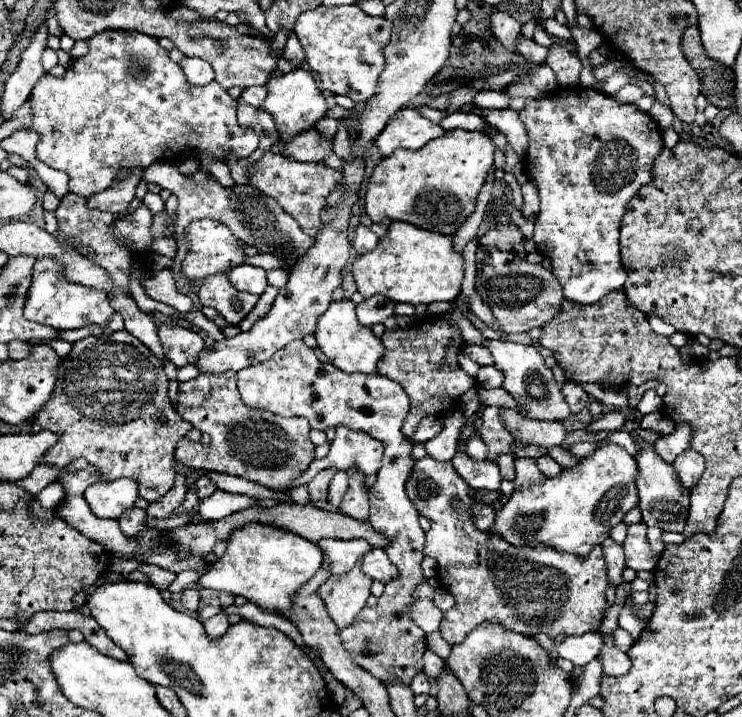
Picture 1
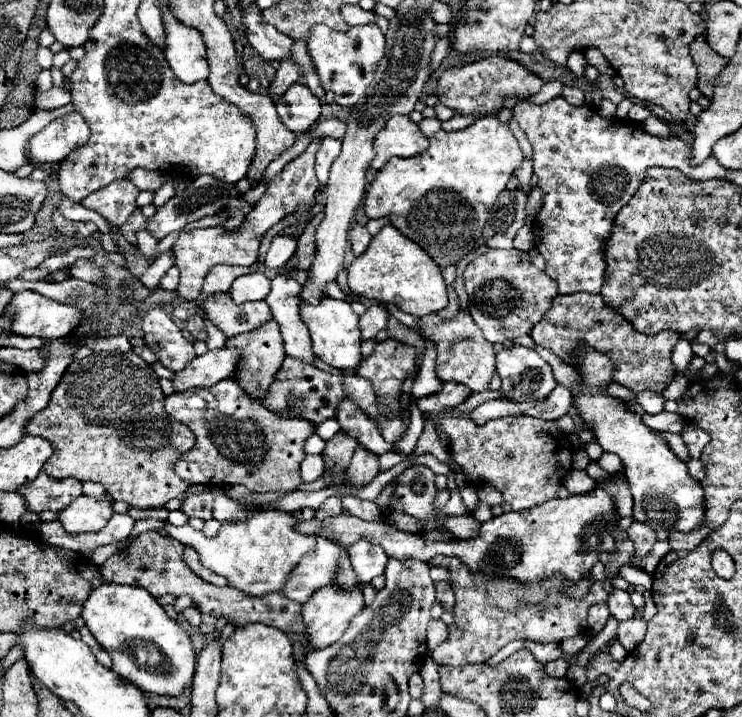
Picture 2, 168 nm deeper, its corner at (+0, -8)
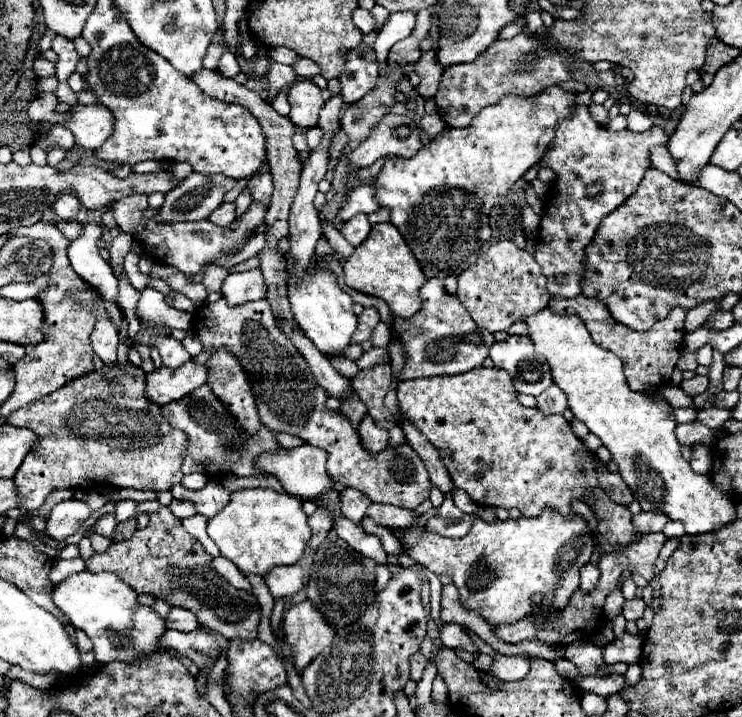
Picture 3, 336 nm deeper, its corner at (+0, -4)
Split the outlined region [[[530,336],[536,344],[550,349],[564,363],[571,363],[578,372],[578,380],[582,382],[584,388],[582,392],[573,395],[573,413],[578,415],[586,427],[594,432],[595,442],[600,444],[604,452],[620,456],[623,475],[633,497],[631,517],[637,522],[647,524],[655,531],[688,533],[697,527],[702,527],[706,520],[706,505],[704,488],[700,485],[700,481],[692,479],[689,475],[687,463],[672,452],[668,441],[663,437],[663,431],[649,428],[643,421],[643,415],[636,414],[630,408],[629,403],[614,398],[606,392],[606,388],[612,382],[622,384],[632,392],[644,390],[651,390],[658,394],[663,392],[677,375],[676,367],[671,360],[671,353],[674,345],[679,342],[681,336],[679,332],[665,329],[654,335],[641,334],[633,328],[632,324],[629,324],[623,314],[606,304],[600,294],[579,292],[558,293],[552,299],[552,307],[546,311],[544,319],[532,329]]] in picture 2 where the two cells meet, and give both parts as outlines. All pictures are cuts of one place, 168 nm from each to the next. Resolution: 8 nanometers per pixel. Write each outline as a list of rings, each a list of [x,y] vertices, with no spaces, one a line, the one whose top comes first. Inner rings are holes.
[[[558,293],[552,299],[552,307],[532,329],[530,336],[536,344],[550,349],[564,363],[570,363],[571,350],[582,343],[594,348],[614,363],[614,381],[632,392],[651,390],[660,394],[677,375],[671,353],[679,342],[679,332],[665,329],[654,335],[641,334],[623,314],[606,304],[600,294]]]
[[[582,343],[571,350],[570,363],[578,372],[578,380],[584,385],[582,392],[573,395],[573,413],[594,432],[595,442],[600,444],[604,452],[620,456],[623,475],[633,497],[631,517],[655,531],[688,533],[702,527],[706,520],[706,505],[700,481],[689,475],[687,463],[672,452],[668,441],[663,437],[663,431],[649,428],[643,421],[643,415],[636,414],[629,403],[606,392],[608,385],[615,382],[612,360]]]

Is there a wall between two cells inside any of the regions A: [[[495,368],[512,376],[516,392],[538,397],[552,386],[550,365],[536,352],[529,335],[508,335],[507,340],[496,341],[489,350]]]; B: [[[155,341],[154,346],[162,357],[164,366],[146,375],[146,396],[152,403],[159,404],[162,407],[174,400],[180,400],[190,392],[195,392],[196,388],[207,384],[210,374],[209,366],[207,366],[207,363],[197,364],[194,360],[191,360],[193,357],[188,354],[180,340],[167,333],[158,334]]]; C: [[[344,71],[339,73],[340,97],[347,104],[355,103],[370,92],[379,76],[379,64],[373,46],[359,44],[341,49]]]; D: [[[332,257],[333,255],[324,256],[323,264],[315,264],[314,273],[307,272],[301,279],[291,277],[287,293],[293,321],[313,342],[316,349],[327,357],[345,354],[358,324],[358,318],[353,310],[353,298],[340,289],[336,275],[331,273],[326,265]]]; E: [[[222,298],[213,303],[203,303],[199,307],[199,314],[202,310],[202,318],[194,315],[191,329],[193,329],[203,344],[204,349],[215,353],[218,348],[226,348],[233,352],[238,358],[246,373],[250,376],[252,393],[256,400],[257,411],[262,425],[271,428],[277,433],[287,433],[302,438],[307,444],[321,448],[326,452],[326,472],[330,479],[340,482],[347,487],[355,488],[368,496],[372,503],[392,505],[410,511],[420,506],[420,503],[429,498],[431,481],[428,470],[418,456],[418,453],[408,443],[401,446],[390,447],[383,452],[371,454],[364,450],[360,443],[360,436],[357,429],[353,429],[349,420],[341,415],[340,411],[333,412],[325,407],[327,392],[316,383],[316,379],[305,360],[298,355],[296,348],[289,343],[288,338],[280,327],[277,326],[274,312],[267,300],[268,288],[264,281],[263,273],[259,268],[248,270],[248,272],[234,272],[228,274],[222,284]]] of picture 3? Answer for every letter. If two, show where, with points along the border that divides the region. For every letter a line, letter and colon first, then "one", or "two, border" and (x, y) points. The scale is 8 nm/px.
A: one
B: two, border (190, 359), (175, 368), (163, 366)
C: one
D: one
E: two, border (222, 296), (229, 305), (238, 305), (261, 298), (266, 299)

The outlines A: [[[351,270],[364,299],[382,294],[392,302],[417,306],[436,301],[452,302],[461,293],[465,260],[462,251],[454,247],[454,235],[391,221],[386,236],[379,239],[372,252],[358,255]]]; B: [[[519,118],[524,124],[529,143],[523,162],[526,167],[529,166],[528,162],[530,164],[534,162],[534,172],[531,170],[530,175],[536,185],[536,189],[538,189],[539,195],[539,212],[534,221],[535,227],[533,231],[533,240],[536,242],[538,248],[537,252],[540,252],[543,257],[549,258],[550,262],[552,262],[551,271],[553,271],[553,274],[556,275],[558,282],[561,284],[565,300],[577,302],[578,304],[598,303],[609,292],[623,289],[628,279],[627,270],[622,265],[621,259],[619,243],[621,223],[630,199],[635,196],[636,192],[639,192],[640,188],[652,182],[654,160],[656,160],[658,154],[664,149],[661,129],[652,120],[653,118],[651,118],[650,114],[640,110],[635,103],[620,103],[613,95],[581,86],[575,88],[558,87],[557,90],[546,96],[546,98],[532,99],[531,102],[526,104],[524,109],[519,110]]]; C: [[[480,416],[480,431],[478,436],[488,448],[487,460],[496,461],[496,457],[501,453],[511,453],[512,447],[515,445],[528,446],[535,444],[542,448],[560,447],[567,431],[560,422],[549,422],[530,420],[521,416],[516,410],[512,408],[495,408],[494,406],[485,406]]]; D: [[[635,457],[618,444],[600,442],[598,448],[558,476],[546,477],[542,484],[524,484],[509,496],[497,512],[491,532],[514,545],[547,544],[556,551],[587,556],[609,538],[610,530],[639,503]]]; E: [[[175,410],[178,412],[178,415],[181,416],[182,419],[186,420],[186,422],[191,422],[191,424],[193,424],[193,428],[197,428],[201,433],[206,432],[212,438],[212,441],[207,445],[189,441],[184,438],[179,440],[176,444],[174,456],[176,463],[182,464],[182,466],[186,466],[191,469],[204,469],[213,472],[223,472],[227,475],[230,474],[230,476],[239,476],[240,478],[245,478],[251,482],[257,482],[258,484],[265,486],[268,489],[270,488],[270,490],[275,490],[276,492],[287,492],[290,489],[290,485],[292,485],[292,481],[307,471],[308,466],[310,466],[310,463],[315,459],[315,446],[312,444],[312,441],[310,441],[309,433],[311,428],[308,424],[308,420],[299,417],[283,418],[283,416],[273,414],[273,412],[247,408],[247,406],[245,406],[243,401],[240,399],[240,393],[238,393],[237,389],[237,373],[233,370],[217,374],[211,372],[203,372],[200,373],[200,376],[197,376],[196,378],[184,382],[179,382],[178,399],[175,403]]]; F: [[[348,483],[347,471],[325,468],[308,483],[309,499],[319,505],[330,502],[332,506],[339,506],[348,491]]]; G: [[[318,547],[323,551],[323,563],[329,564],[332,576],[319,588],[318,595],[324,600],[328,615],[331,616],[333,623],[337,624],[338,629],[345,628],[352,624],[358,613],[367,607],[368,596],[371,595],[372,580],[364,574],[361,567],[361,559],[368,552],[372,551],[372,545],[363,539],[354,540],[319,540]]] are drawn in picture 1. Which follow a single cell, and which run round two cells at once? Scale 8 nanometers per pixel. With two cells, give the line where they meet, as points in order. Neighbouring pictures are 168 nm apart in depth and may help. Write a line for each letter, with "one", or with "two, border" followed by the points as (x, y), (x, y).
A: one
B: one
C: two, border (499, 408), (498, 417), (502, 424), (522, 444)
D: one
E: one
F: two, border (336, 471), (329, 481), (326, 496), (328, 501)
G: two, border (359, 562), (347, 571), (332, 575)

